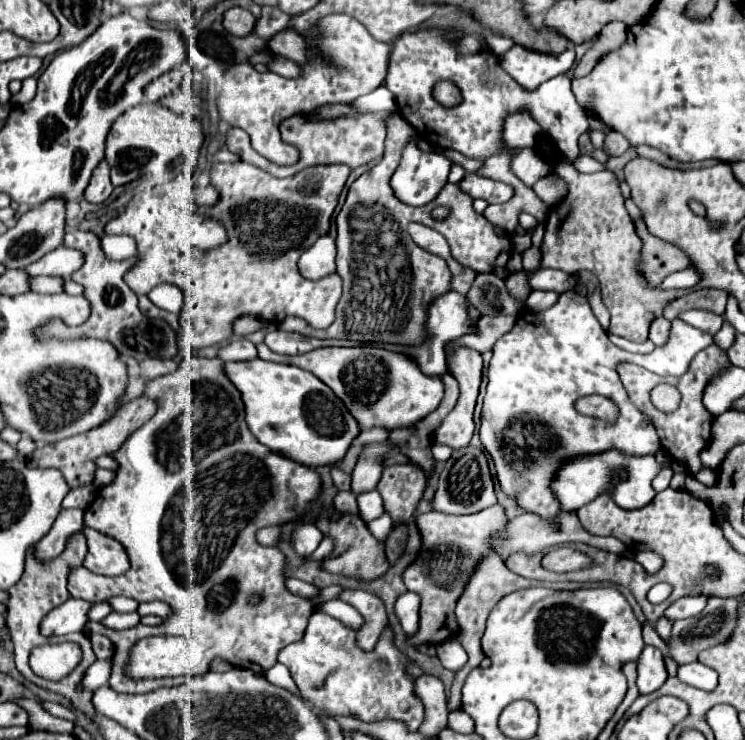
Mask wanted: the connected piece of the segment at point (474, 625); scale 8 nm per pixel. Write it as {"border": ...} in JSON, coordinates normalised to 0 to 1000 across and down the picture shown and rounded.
{"border":[[[655,742],[655,745],[650,747],[647,758],[642,761],[642,769],[634,774],[634,780],[631,780],[631,785],[626,788],[626,796],[623,796],[620,807],[612,812],[612,823],[609,823],[609,831],[612,831],[612,839],[615,839],[615,847],[617,847],[612,864],[615,864],[617,872],[626,877],[626,882],[628,882],[628,896],[609,912],[609,923],[607,923],[604,942],[601,942],[601,961],[617,958],[617,953],[620,953],[620,939],[617,939],[620,926],[623,926],[623,920],[626,920],[626,915],[628,915],[631,907],[634,907],[636,901],[642,901],[644,893],[650,891],[650,882],[647,882],[647,877],[644,877],[644,861],[650,858],[652,836],[655,836],[655,831],[658,831],[658,823],[660,823],[677,804],[690,801],[690,799],[695,799],[695,796],[719,793],[719,791],[722,791],[719,785],[706,785],[706,782],[695,780],[693,774],[687,774],[687,772],[677,764],[677,758],[666,750],[663,742],[660,742],[660,745]]]}

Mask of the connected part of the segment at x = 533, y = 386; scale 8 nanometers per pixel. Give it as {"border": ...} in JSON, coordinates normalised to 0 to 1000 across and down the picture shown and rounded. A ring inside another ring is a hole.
{"border":[[[770,393],[754,396],[749,409],[741,418],[733,418],[728,423],[714,423],[714,420],[698,423],[687,447],[682,447],[674,458],[668,458],[660,472],[663,480],[660,480],[658,496],[655,496],[655,523],[652,523],[650,550],[647,550],[647,569],[644,569],[647,572],[644,596],[663,620],[671,661],[682,672],[687,672],[693,677],[693,682],[701,685],[706,693],[717,693],[733,704],[741,704],[749,696],[754,696],[754,685],[749,682],[744,664],[738,664],[738,647],[744,650],[744,634],[749,634],[749,628],[754,628],[754,623],[760,623],[760,618],[770,618],[770,612],[808,612],[811,607],[835,607],[835,612],[856,612],[856,618],[867,615],[867,612],[881,612],[886,607],[881,580],[878,580],[875,569],[846,545],[835,518],[830,515],[827,493],[832,488],[843,488],[843,491],[854,491],[870,501],[878,501],[881,507],[910,509],[910,507],[921,504],[929,482],[940,472],[950,469],[956,461],[958,461],[956,453],[942,450],[940,445],[932,445],[929,439],[921,439],[918,434],[907,431],[907,434],[902,434],[899,458],[891,469],[881,469],[870,480],[843,477],[819,464],[813,447],[808,445],[808,439],[803,436],[803,431],[797,428],[797,423],[792,418],[789,404]],[[795,531],[811,534],[811,536],[827,542],[827,547],[832,550],[832,564],[824,574],[813,574],[805,566],[781,564],[773,558],[770,542],[781,534],[795,534]]]}

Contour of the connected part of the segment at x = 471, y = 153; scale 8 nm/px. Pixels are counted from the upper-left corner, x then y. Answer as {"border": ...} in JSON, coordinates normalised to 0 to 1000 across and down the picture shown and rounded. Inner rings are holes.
{"border":[[[588,42],[545,45],[532,53],[515,115],[529,128],[532,150],[561,174],[564,185],[591,201],[615,204],[628,215],[650,218],[674,204],[674,169],[685,153],[714,147],[714,158],[728,172],[728,180],[738,185],[750,209],[762,218],[776,212],[773,191],[792,172],[787,150],[773,139],[765,123],[765,107],[760,101],[741,104],[721,120],[709,123],[674,96],[668,80],[658,69],[617,77],[607,66],[607,53],[593,53]],[[591,107],[604,107],[617,118],[623,128],[620,142],[612,147],[596,147],[580,136],[580,118]]]}

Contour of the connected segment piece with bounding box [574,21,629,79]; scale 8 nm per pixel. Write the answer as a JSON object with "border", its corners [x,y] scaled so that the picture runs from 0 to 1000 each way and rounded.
{"border":[[[821,28],[816,34],[811,34],[805,47],[800,50],[797,61],[776,82],[776,88],[770,93],[770,107],[779,107],[779,104],[789,101],[808,72],[817,72],[827,64],[832,64],[838,58],[838,53],[840,53],[843,39],[843,35],[834,28]]]}

